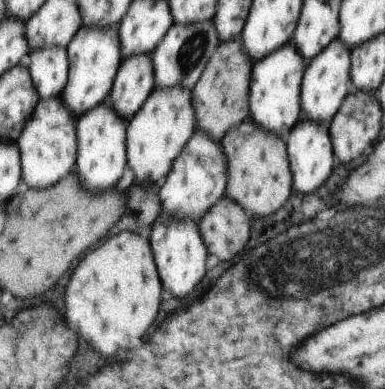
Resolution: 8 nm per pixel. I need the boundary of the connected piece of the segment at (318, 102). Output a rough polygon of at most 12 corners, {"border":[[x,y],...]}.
{"border":[[336,39],[307,62],[303,119],[328,128],[351,90],[351,52]]}

